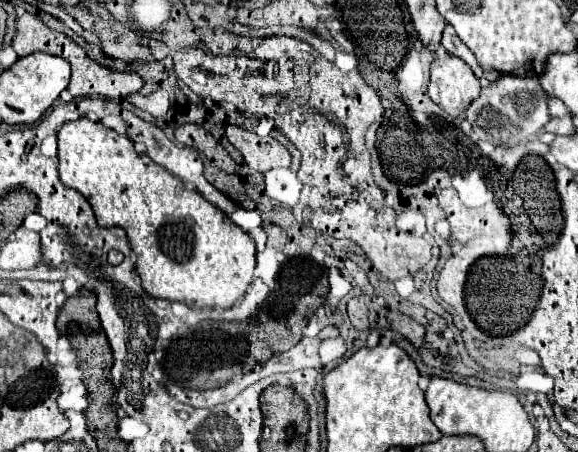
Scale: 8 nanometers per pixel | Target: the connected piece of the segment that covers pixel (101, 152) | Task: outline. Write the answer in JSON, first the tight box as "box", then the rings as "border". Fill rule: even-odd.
{"box":[57,118,255,308],"border":[[[89,118],[65,122],[57,132],[57,138],[61,182],[87,198],[101,228],[119,226],[127,230],[131,250],[137,258],[135,268],[149,296],[165,298],[169,302],[177,300],[191,308],[231,308],[243,298],[245,288],[253,280],[255,242],[233,224],[225,212],[209,204],[197,190],[187,190],[177,176],[155,164],[147,154],[139,156],[133,140],[105,128],[101,122],[91,122]]]}

